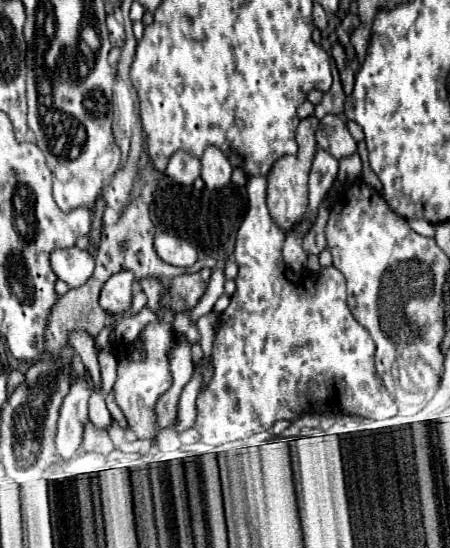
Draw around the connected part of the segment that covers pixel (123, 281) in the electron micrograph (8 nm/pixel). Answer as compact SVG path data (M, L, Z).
M120 271L112 275L102 293L100 293L100 305L108 313L126 313L132 305L132 283L136 277L130 271Z

